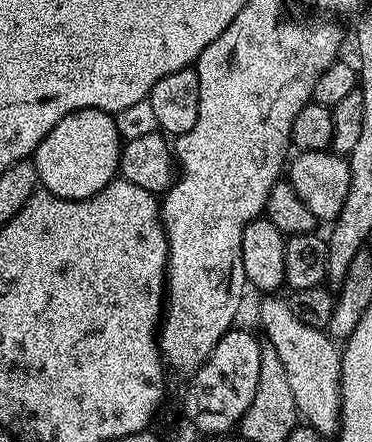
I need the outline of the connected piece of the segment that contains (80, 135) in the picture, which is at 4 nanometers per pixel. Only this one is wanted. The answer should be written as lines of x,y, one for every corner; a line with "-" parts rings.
102,110
72,111
34,149
32,161
41,189
68,200
92,197
113,182
119,173
118,161
123,145
123,138
116,132
114,115

